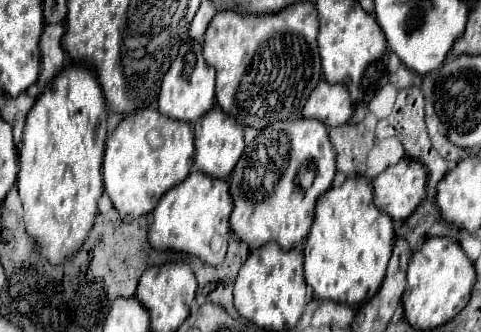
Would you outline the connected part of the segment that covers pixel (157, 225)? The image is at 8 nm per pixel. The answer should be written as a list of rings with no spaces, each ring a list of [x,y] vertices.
[[[192,171],[182,183],[174,185],[152,211],[152,225],[148,231],[150,245],[156,249],[174,249],[182,253],[192,253],[208,265],[222,263],[230,233],[230,213],[234,201],[230,197],[228,183],[224,179],[206,177],[200,171]]]

